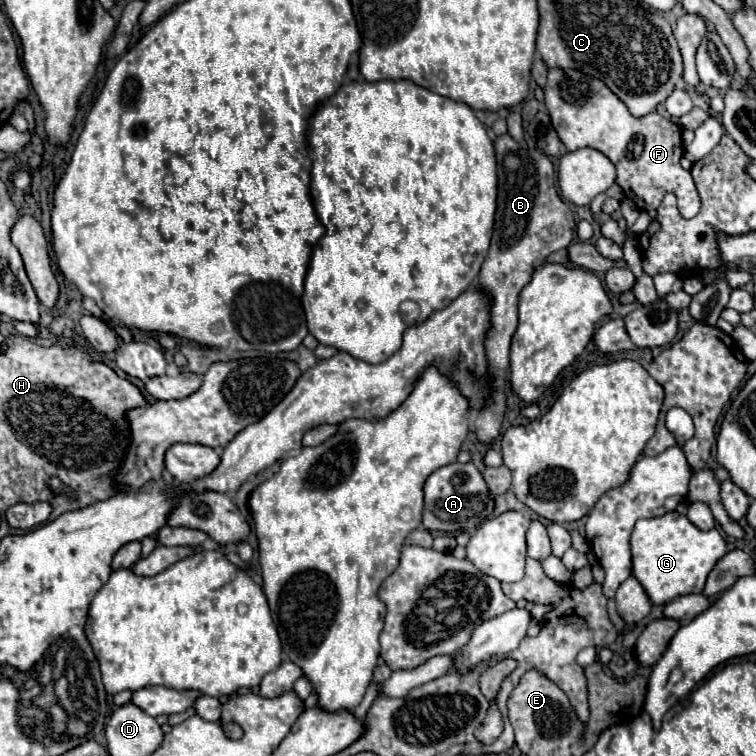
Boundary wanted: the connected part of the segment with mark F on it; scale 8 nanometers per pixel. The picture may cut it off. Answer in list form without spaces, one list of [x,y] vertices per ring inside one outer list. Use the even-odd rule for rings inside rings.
[[[549,68],[545,106],[565,148],[573,152],[589,146],[603,152],[617,168],[615,182],[623,188],[625,196],[637,204],[639,210],[655,210],[663,196],[673,192],[683,218],[693,218],[699,212],[701,200],[691,172],[683,170],[679,164],[683,156],[679,124],[673,124],[659,112],[649,112],[641,118],[635,118],[603,80],[587,76],[581,70]]]

